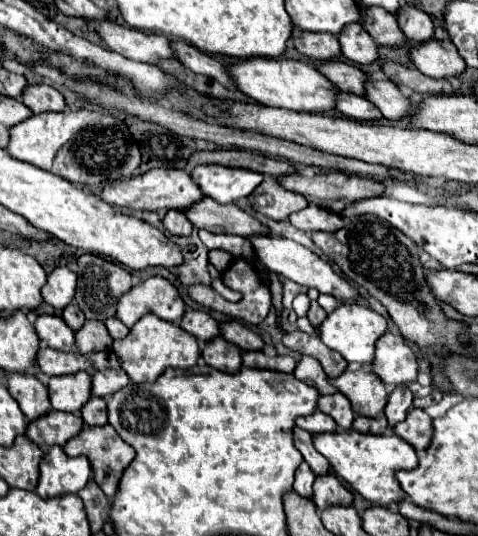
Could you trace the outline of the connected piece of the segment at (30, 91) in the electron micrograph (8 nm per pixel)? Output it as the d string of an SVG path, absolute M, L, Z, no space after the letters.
M34 84L34 86L26 86L26 90L22 92L22 102L34 112L62 112L64 110L64 98L62 94L46 84Z

